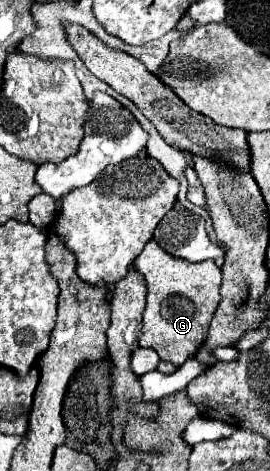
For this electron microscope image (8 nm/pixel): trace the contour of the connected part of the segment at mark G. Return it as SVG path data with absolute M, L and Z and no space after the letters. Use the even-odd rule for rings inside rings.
M156 241L146 243L144 251L136 259L136 269L140 269L148 283L146 311L138 343L140 347L154 349L160 359L172 361L176 367L180 367L206 341L210 321L220 303L220 269L212 259L200 263L176 259L156 245Z

